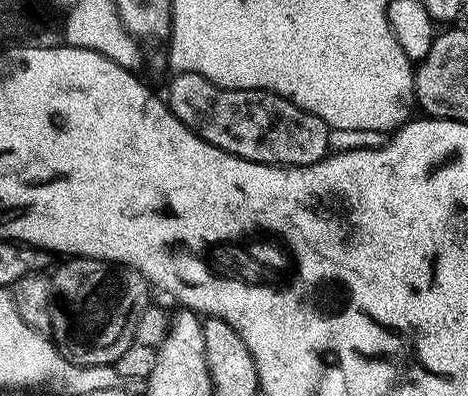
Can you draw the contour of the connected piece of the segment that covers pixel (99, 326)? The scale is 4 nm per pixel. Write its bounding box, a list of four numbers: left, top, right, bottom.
[49,257,151,365]

